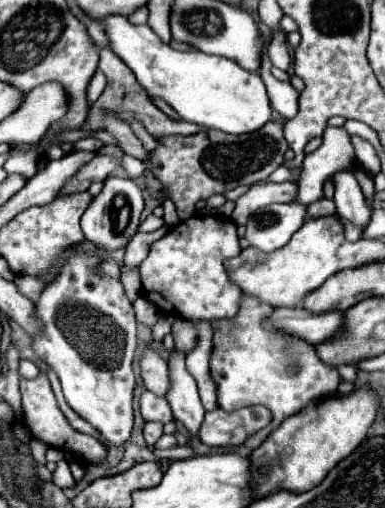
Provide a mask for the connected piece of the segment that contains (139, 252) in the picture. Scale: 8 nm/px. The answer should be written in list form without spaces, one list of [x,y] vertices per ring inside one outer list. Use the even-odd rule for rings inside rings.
[[[164,224],[162,228],[154,230],[154,232],[136,232],[134,238],[128,242],[126,246],[126,254],[124,254],[124,264],[128,264],[130,268],[140,266],[140,262],[148,256],[150,244],[156,242],[158,238],[162,238],[170,228]]]

